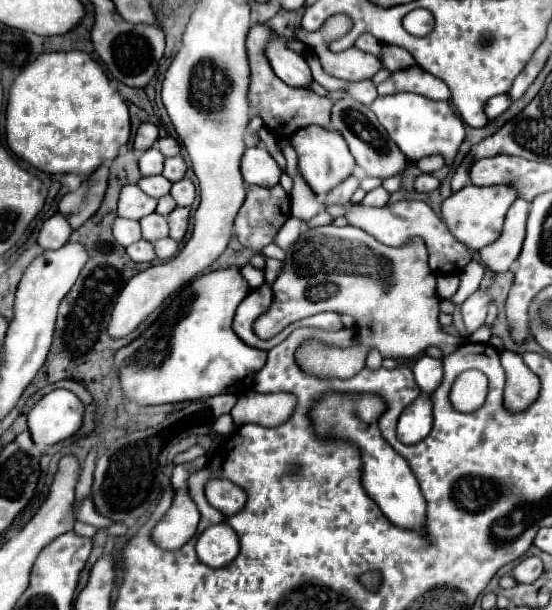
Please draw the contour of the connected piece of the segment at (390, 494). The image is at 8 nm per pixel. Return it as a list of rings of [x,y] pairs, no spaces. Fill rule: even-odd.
[[[329,394],[323,396],[321,402],[313,408],[311,418],[313,426],[319,432],[319,436],[335,436],[343,440],[351,440],[361,448],[363,458],[363,486],[367,494],[379,504],[383,514],[399,528],[405,530],[423,530],[425,528],[425,514],[427,514],[427,502],[421,494],[419,482],[415,474],[411,472],[405,458],[401,458],[381,436],[377,428],[377,418],[383,414],[385,404],[375,394]]]

